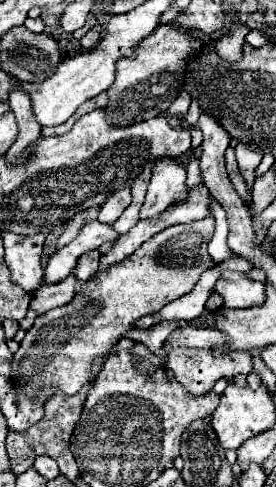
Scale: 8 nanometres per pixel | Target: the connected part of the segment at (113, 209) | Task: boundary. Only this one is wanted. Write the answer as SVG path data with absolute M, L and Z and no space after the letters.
M129 187L119 189L105 201L97 219L103 223L115 223L121 217L121 213L127 209L129 203L131 203L131 189Z

